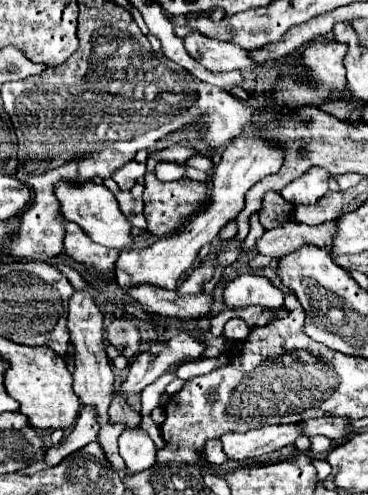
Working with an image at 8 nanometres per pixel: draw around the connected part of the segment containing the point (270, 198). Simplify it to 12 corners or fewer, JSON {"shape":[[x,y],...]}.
{"shape":[[264,194],[260,214],[266,230],[294,222],[290,202]]}

